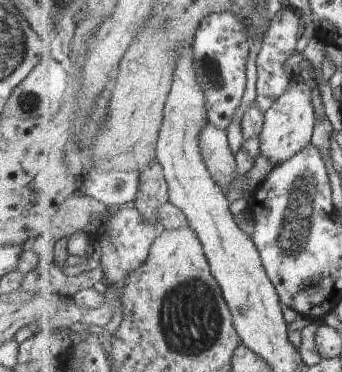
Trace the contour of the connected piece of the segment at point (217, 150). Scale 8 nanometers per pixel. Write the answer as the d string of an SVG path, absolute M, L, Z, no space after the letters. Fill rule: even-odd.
M210 122L202 135L201 150L217 184L232 189L230 186L237 178L237 162L229 146L227 132Z

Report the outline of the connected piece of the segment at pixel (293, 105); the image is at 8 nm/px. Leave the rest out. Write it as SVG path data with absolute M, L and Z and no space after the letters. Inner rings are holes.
M300 73L293 78L291 88L264 114L264 129L259 136L260 152L272 162L273 168L288 161L311 144L315 130L315 110L311 102L312 87L311 80L304 73Z

